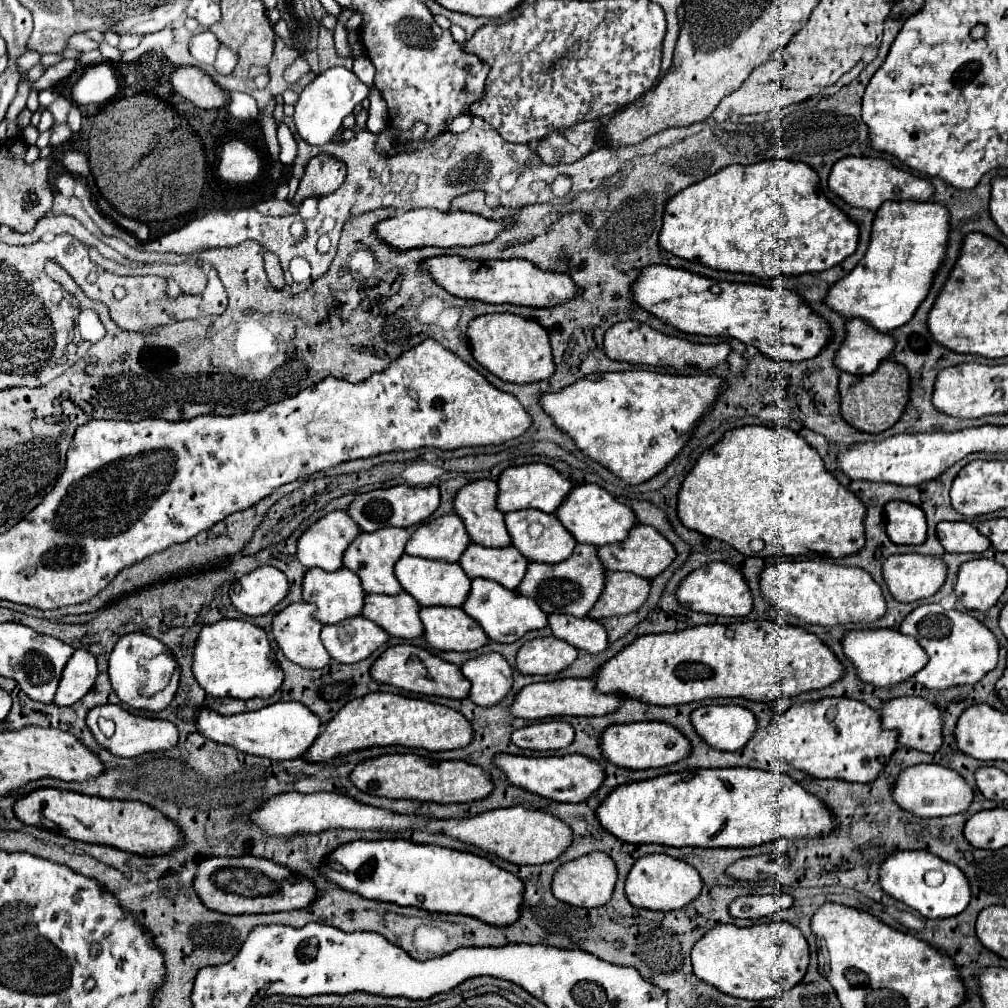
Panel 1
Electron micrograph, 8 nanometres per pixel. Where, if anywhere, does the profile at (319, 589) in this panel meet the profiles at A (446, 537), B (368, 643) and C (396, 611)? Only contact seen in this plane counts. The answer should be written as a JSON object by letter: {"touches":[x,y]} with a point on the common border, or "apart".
{"A":"apart","B":{"touches":[341,621]},"C":{"touches":[362,603]}}

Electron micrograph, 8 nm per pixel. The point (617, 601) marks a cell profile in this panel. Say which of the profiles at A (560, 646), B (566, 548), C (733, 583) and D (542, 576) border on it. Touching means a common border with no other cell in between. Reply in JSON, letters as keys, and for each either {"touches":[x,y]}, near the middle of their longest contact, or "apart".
{"A":"apart","B":"apart","C":"apart","D":{"touches":[599,594]}}

